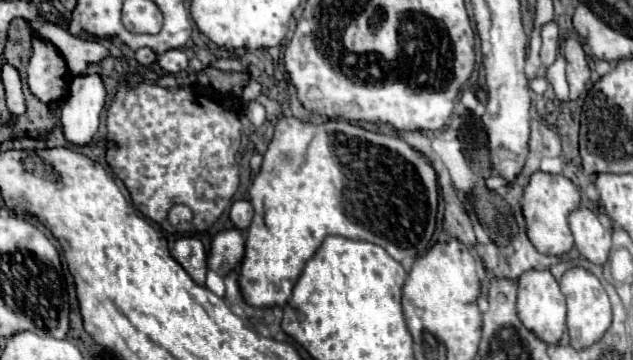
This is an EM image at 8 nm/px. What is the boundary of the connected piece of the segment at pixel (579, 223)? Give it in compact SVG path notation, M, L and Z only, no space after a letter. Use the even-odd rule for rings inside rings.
M578 207L568 215L568 225L574 235L574 245L582 257L596 265L604 265L612 249L610 231L600 223L598 215L588 207Z

